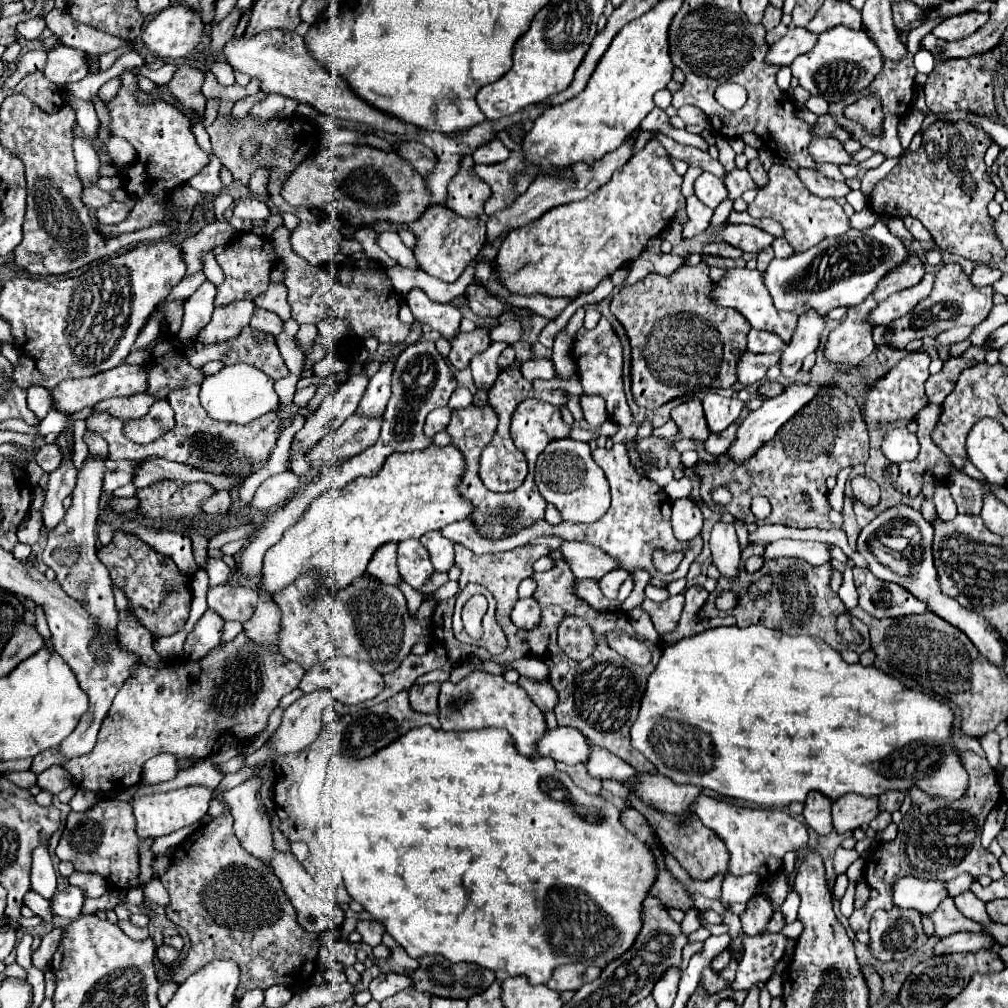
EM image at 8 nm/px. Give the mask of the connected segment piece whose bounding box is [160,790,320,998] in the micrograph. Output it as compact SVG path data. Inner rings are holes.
M226 790L218 792L218 800L226 806L224 814L204 824L202 828L198 828L192 838L180 844L174 852L174 864L160 878L170 894L170 904L166 908L166 914L174 924L182 926L188 932L190 942L192 942L184 964L176 968L174 980L178 984L184 982L192 972L200 970L206 962L212 962L214 958L234 958L242 970L236 998L242 998L244 992L252 988L266 990L268 986L274 986L274 984L286 984L292 990L304 988L310 982L314 966L316 966L320 934L306 932L298 924L296 910L290 898L286 896L278 876L274 874L274 868L270 864L264 864L262 860L258 860L256 856L252 856L250 852L242 848L232 828L234 820L232 820L228 804L224 802L224 792Z

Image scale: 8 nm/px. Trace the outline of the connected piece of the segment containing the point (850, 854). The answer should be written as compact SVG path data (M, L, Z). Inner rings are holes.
M838 848L836 854L834 854L834 872L840 876L848 870L848 866L858 860L860 854L856 850L846 850L846 848Z

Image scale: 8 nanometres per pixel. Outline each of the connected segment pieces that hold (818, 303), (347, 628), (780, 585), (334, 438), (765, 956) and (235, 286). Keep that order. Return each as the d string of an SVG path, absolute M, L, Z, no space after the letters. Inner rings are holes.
M878 218L876 224L866 230L848 230L842 236L826 238L804 252L796 252L788 258L774 258L764 270L764 286L768 288L772 302L778 310L802 316L812 308L816 314L826 316L836 306L856 306L858 302L862 302L866 294L872 294L874 286L878 284L878 278L882 278L886 270L892 270L894 266L902 264L902 258L906 258L904 242L892 236L888 226Z
M364 574L352 586L342 590L342 594L334 596L334 594L326 594L326 590L322 590L322 594L314 594L314 598L306 598L306 594L310 594L312 586L314 586L314 578L300 578L298 582L294 582L294 586L282 590L282 594L278 594L278 598L274 598L274 602L278 604L278 608L282 612L282 650L280 650L280 654L286 656L288 660L298 662L304 670L308 670L310 666L314 666L318 662L334 658L334 656L350 656L356 660L372 662L372 666L380 674L388 674L402 664L402 660L410 654L414 644L418 644L418 642L432 644L430 618L418 620L418 626L416 626L416 620L412 620L412 616L408 614L404 594L400 592L398 586L384 586Z
M800 558L766 560L764 568L756 574L748 574L744 568L740 568L740 572L734 580L726 580L726 578L718 580L716 590L710 592L710 598L706 600L706 604L698 612L697 619L705 620L714 618L714 616L724 616L724 612L716 610L714 600L722 590L732 588L738 594L738 606L730 614L738 620L740 628L746 628L750 624L762 624L766 628L774 628L774 630L780 630L780 632L786 632L792 636L796 636L796 634L818 636L826 644L830 644L834 650L848 648L854 652L864 652L870 648L868 640L866 640L866 644L850 644L836 632L836 618L840 614L848 614L848 608L842 604L838 594L834 594L830 590L830 576L832 576L832 564L830 562L826 562L822 566L812 566ZM762 576L772 576L772 586L764 596L752 596L748 592L748 588L750 588L750 584L754 584Z
M352 414L338 430L328 432L316 446L312 446L306 456L312 462L352 458L378 440L380 420L382 418L358 418Z
M762 934L758 938L746 936L744 938L744 958L742 958L742 962L738 966L736 980L732 982L730 988L732 990L748 990L756 982L766 982L772 976L774 966L784 958L786 942L788 942L788 938L784 934Z
M242 232L238 240L230 242L228 248L218 256L218 264L224 270L224 284L218 286L218 294L214 304L230 304L234 300L254 300L258 294L262 294L268 288L268 274L276 262L276 252L270 240L264 240L262 236L256 236L254 232Z

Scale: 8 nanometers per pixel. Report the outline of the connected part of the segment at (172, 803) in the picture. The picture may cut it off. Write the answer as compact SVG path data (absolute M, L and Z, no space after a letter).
M184 786L178 790L170 790L170 792L136 798L132 802L132 808L134 808L136 822L138 822L138 836L158 838L158 836L166 836L174 830L180 830L184 826L192 826L208 814L210 800L212 800L212 790L206 786Z

